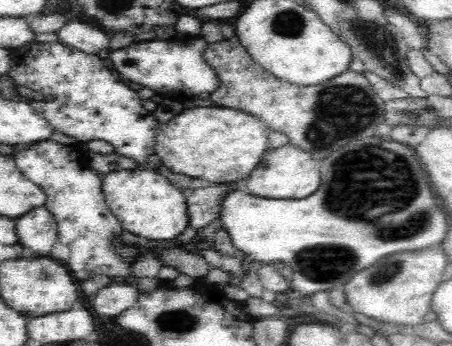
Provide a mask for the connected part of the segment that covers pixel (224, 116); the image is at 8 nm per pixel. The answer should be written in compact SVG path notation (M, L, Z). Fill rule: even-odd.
M220 105L184 109L166 125L162 125L156 137L155 155L172 173L202 179L208 183L234 183L238 179L247 179L262 161L264 154L270 149L267 144L268 132L267 127L256 117L236 109Z

